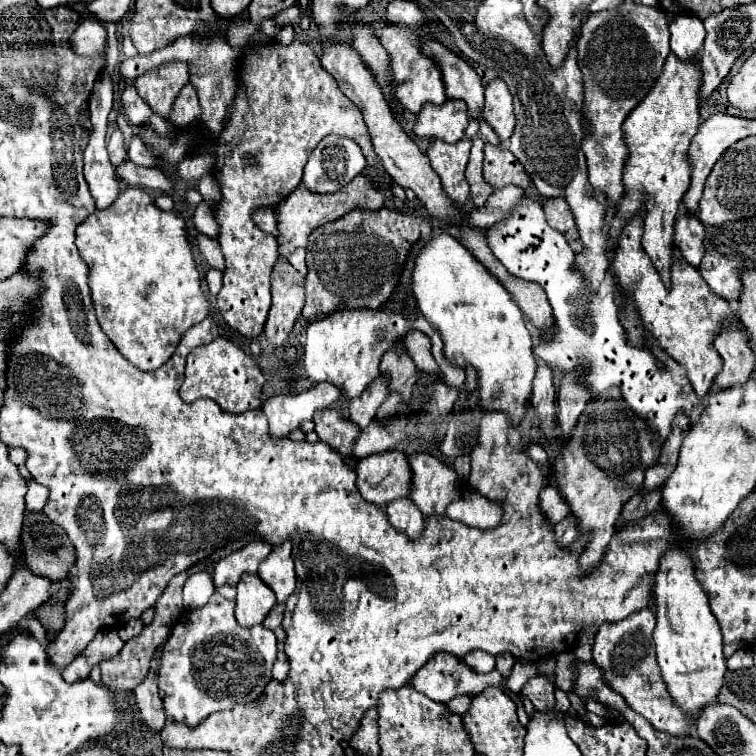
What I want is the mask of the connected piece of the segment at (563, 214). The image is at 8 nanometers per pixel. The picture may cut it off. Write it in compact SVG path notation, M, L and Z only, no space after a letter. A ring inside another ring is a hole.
M557 197L557 199L547 199L543 203L543 209L545 209L545 217L547 217L547 223L557 229L559 233L565 235L567 239L567 245L575 251L575 253L581 253L583 251L583 243L581 243L581 237L579 237L579 229L577 229L577 223L575 223L575 217L573 213L569 211L565 199Z

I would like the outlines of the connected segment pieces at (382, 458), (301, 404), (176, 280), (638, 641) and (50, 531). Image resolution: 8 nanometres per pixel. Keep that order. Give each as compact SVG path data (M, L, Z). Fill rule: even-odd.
M385 451L359 459L357 467L357 487L365 501L387 507L395 499L411 495L411 465L405 453Z
M319 383L299 395L275 395L265 399L263 413L269 419L269 433L273 437L287 437L299 429L301 421L313 419L315 411L327 409L339 399L339 389L329 383Z
M127 187L123 189L117 199L105 207L105 209L97 209L95 213L91 213L79 227L77 227L77 241L75 241L83 261L87 263L89 267L89 287L91 287L91 295L93 295L93 305L95 305L95 311L97 311L97 319L99 319L99 325L101 329L105 331L105 335L111 339L111 343L119 349L119 353L129 361L133 363L137 369L141 371L153 371L157 367L161 367L165 361L171 359L171 355L175 353L179 341L181 341L181 335L201 323L207 315L209 315L209 303L201 291L201 285L199 285L199 271L195 267L195 259L193 259L193 253L191 253L191 245L187 241L187 233L185 233L185 221L175 213L175 211L161 211L155 201L151 199L151 195L147 195L143 189L139 187Z
M641 609L625 617L625 621L617 623L603 623L595 635L593 643L593 661L605 669L605 679L617 693L625 697L625 701L643 715L653 729L665 731L673 737L689 735L695 717L683 713L683 709L671 701L669 689L665 689L665 681L661 677L661 669L657 669L657 659L653 653L653 629L655 629L655 615L651 609Z
M25 513L25 525L23 525L23 557L25 565L41 577L47 577L51 581L65 581L69 577L71 567L77 561L77 553L73 543L69 541L67 533L43 517L45 513Z

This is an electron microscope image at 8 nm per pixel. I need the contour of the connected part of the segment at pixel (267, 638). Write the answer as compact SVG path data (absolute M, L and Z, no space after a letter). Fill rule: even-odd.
M213 593L207 605L181 613L163 645L159 689L165 693L163 709L167 719L193 729L215 711L257 699L271 681L275 655L275 633L263 625L241 627L235 619L235 601Z

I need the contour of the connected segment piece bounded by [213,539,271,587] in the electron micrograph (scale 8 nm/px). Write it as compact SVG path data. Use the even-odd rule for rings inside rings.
M253 539L243 549L217 561L213 569L213 585L237 585L243 573L257 573L259 563L271 553L271 543L265 539Z

